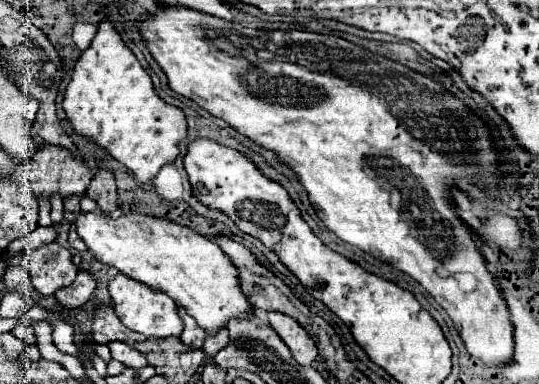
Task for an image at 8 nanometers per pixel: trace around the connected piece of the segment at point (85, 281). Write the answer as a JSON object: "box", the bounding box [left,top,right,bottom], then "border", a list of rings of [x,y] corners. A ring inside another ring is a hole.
{"box":[56,271,96,309],"border":[[[78,271],[78,275],[76,275],[76,279],[74,279],[72,285],[62,287],[60,291],[56,291],[56,299],[62,305],[74,309],[74,307],[84,305],[90,299],[90,295],[94,293],[94,289],[96,289],[96,281],[94,281],[92,273]]]}

